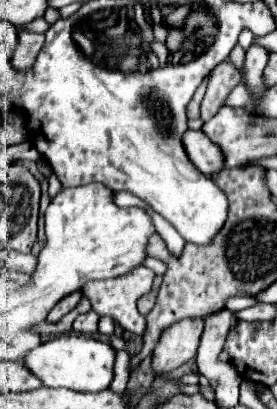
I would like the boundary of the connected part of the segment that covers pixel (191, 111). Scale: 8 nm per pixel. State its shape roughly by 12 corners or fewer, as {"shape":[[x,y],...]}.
{"shape":[[206,82],[196,90],[186,106],[188,118],[200,116],[200,102],[206,92]]}

